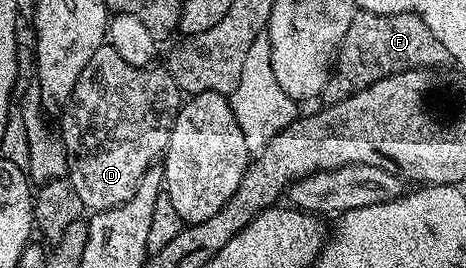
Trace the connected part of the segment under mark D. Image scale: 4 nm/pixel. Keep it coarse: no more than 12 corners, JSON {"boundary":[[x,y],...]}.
{"boundary":[[93,51],[61,114],[84,210],[133,199],[166,154],[168,69]]}

